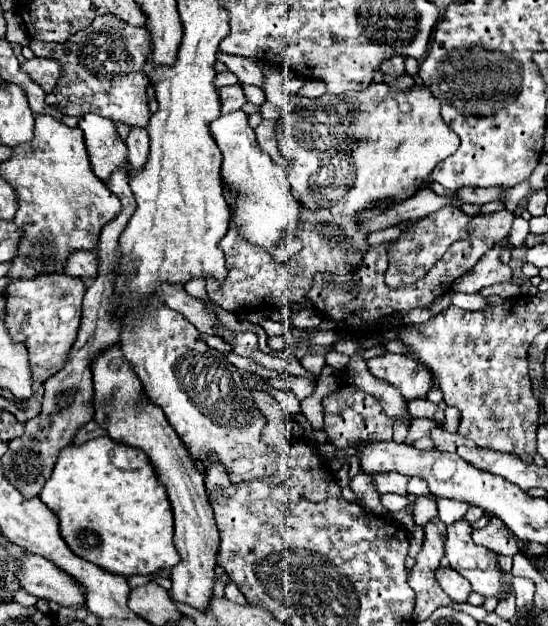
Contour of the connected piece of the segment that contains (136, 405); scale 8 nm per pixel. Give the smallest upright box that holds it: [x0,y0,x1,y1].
[92,346,220,610]

